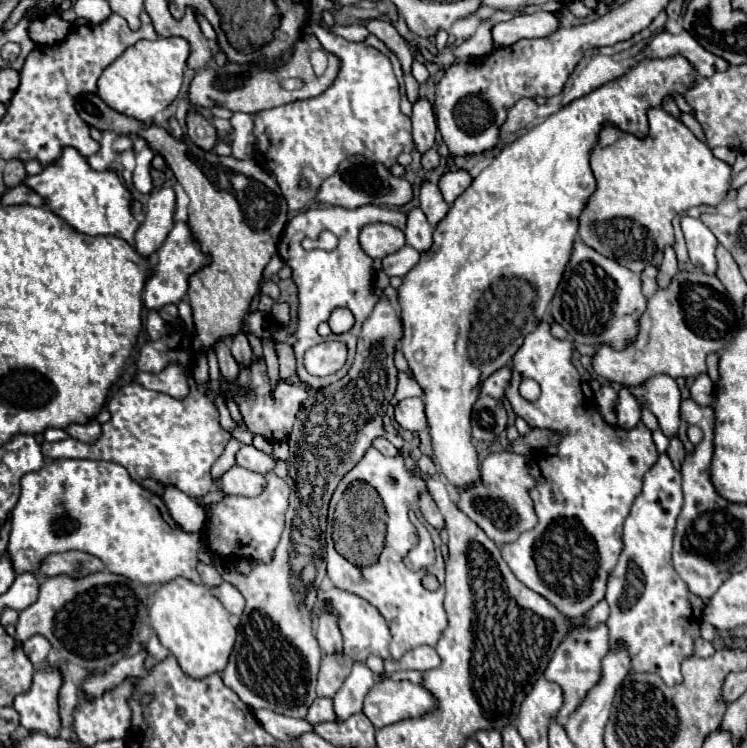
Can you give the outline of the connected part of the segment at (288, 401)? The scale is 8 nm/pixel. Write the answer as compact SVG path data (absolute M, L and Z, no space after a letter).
M254 360L254 364L250 368L240 370L238 382L234 386L228 386L222 380L222 394L234 396L234 400L240 406L240 412L242 412L242 418L244 418L244 424L248 426L248 430L252 434L264 436L270 442L282 442L282 440L288 438L300 406L308 398L304 386L300 386L300 384L286 384L286 382L280 382L274 388L274 398L272 398L272 386L270 386L270 380L266 376L264 360Z

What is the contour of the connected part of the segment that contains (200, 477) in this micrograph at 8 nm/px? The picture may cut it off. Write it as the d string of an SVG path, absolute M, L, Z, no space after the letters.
M133 382L123 386L112 402L108 402L108 412L112 418L102 426L102 436L94 444L84 444L76 438L44 442L42 454L54 460L88 458L116 462L124 466L136 482L152 478L164 486L176 486L198 502L212 490L210 468L224 452L230 434L218 426L218 410L210 388L206 394L200 394L192 382L188 398L176 400L160 392L150 392L148 388Z

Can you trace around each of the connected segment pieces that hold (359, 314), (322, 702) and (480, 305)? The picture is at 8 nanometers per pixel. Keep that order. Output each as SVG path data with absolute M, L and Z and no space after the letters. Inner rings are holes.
M372 204L354 208L354 210L340 208L340 206L326 206L326 208L308 208L304 212L300 212L298 216L294 216L286 224L284 236L280 238L280 244L278 244L278 254L292 268L292 280L298 288L298 324L296 324L296 330L294 330L296 342L292 344L294 356L304 356L304 352L310 346L316 346L320 342L340 340L340 342L346 342L346 346L348 346L346 366L350 368L350 364L354 360L356 338L358 338L360 326L370 316L374 304L380 300L374 294L374 288L372 288L372 276L374 276L372 258L364 254L364 250L360 248L360 242L358 242L360 230L366 224L374 224L374 222L392 224L392 226L404 230L406 214L400 212L400 210L394 210L394 208L380 208L380 206L372 206ZM324 230L330 230L334 236L338 236L338 248L334 252L304 250L302 248L304 238L316 240L318 234L324 232ZM338 306L348 308L356 316L356 322L354 322L352 330L346 332L346 334L340 334L340 336L330 334L328 338L322 338L316 332L316 328L318 328L320 322L326 322L330 312Z
M316 698L314 704L308 708L308 714L306 714L306 720L314 726L314 724L320 724L320 722L326 722L326 720L334 720L334 710L332 710L332 700L330 698Z
M684 56L644 58L622 76L598 86L590 94L550 114L542 124L530 128L522 138L492 160L470 188L456 198L446 218L434 230L434 244L420 256L420 262L404 276L398 288L402 306L402 352L424 390L426 418L432 436L434 460L448 482L462 492L480 480L478 454L470 436L470 412L480 394L482 382L512 360L526 334L536 330L562 280L578 234L578 218L596 190L590 170L590 154L598 144L602 126L610 124L636 138L648 136L648 108L662 106L664 96L686 94L696 82L696 70Z

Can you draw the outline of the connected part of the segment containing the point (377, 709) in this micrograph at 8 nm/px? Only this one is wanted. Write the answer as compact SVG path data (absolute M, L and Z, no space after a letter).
M384 680L374 684L364 700L364 714L374 728L384 728L406 718L420 718L436 708L436 698L410 680Z

